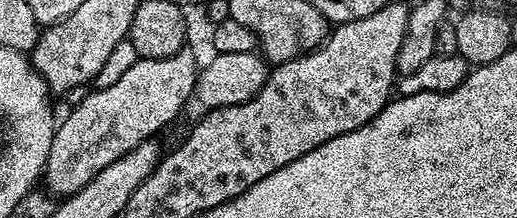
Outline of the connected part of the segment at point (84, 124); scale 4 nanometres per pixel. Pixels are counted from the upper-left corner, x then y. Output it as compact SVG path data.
M192 48L180 49L175 55L156 61L146 57L134 60L111 83L111 87L93 89L86 92L85 97L77 105L72 106L65 118L60 118L59 124L53 130L51 151L47 155L47 163L43 174L43 185L50 194L64 199L72 193L79 192L107 163L115 163L127 151L139 147L139 143L148 141L157 135L160 129L165 129L181 113L181 108L193 97L193 89L197 85L199 61L193 58Z

